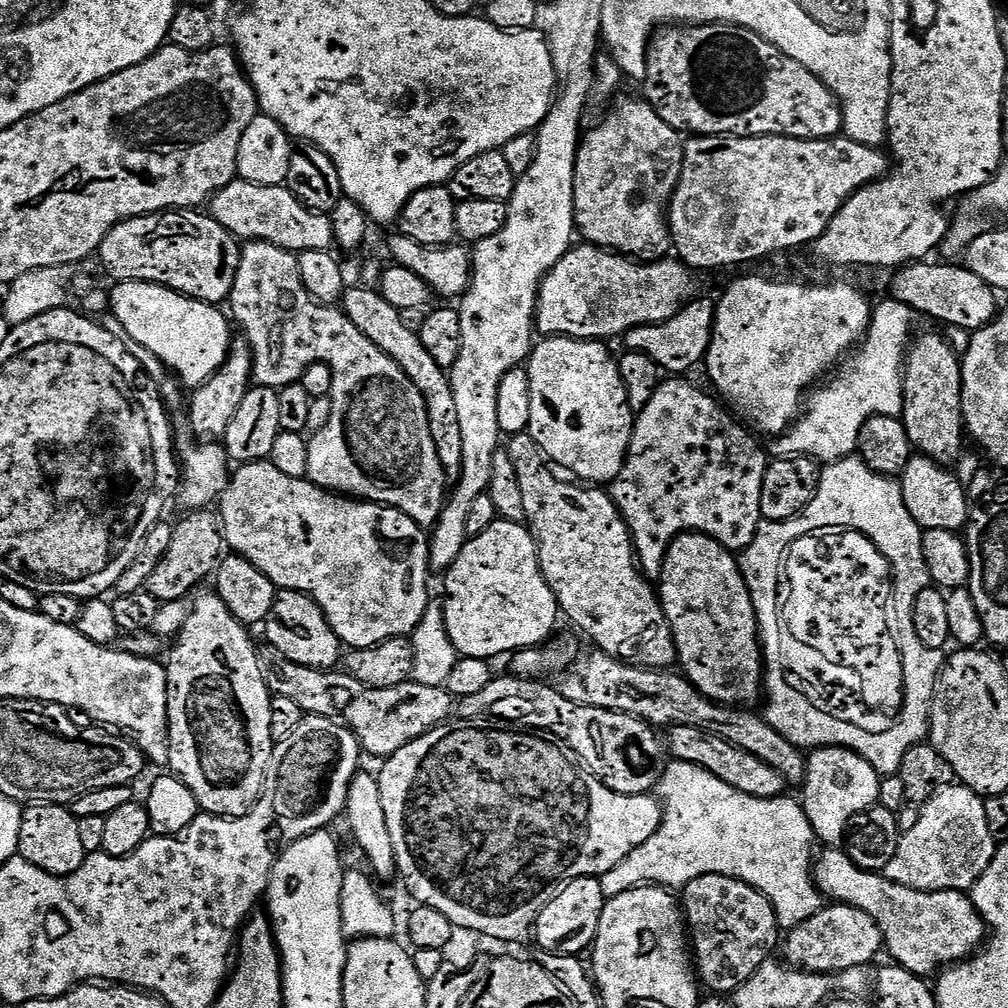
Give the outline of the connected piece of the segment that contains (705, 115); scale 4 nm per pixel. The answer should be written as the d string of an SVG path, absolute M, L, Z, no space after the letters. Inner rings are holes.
M688 24L687 26L664 26L648 42L648 77L642 81L643 95L656 113L671 128L681 134L698 136L793 136L799 140L827 140L841 135L844 126L844 110L835 94L820 81L802 62L790 58L778 46L759 36L754 30L737 24Z

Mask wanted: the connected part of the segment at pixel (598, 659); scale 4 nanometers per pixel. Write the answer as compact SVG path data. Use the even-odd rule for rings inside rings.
M592 650L592 653L581 655L571 669L559 677L558 691L562 698L587 708L601 708L611 712L625 712L639 716L653 726L698 726L711 732L714 736L726 738L742 750L750 750L754 758L762 758L778 774L784 776L785 785L803 785L808 773L808 761L805 753L794 742L786 742L774 726L770 726L759 711L749 710L744 706L718 704L708 696L703 696L683 674L659 668L639 668L637 664L626 664L607 656L605 652Z

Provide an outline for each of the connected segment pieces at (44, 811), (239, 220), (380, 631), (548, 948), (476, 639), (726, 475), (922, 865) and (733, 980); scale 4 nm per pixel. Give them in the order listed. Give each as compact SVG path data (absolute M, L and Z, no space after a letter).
M30 804L21 811L20 817L22 826L18 830L18 855L23 860L46 870L51 876L69 876L84 864L86 833L71 807L62 804Z
M239 178L231 180L212 195L210 215L244 242L265 240L297 254L306 250L329 250L334 244L331 219L323 212L307 208L287 186L279 184L262 186Z
M270 462L240 464L237 469L237 472L235 469L231 473L228 489L218 501L218 511L224 523L224 542L235 555L245 556L250 563L258 566L258 570L262 570L262 574L266 574L266 578L270 578L270 582L274 582L277 589L305 592L308 596L311 596L312 600L326 614L330 626L338 634L341 645L347 646L349 649L369 648L375 644L393 640L396 636L407 637L416 631L418 622L422 622L422 614L428 609L430 599L430 593L428 593L428 572L430 573L429 537L426 535L425 529L396 508L329 492L327 488L319 488L317 484L313 484L307 478L303 480L290 478L290 474L282 474L282 470L278 470Z
M583 876L565 884L542 914L538 914L534 925L534 940L536 936L544 954L579 957L580 951L584 947L587 949L596 939L605 899L599 879L595 876Z
M499 518L493 521L481 536L473 535L467 540L456 561L446 569L445 576L448 577L444 580L445 594L443 593L446 630L457 653L487 661L491 661L492 656L507 657L525 648L543 645L557 631L556 616L558 617L556 596L540 569L536 537L524 524Z
M665 379L656 387L654 394L650 398L650 402L646 402L644 409L641 412L635 413L632 437L630 438L630 446L628 447L628 456L624 460L624 465L618 474L618 478L613 480L610 485L612 501L616 503L616 509L624 515L624 521L627 522L628 529L632 531L632 544L636 548L638 567L649 578L659 577L660 571L664 569L664 559L670 550L670 546L683 532L702 532L704 535L717 540L729 552L739 554L743 552L746 546L750 546L750 542L754 542L754 534L758 530L762 519L760 514L762 478L768 469L770 463L769 457L764 457L764 452L760 449L759 442L755 440L757 437L715 395L712 395L713 397L707 396L702 389L695 388L694 385L687 384L684 380L687 379Z
M959 782L952 784L949 788L943 788L941 792L935 792L919 809L920 817L909 828L907 825L906 831L898 842L898 850L894 858L890 858L890 866L886 866L883 870L883 876L887 880L893 880L895 884L923 892L971 890L982 878L992 859L996 857L998 847L994 834L990 834L990 822L986 822L984 801L985 797L965 788Z
M706 874L684 885L682 889L682 915L690 933L690 944L694 949L694 968L701 985L712 994L732 994L743 986L758 969L773 955L776 936L780 927L772 904L763 893L744 881L722 874Z

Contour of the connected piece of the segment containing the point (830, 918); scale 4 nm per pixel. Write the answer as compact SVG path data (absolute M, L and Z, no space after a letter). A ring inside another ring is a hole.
M839 902L824 906L808 921L791 929L787 936L787 963L805 972L821 974L839 974L851 968L871 965L871 960L884 948L884 934L878 922L874 922L870 914Z

